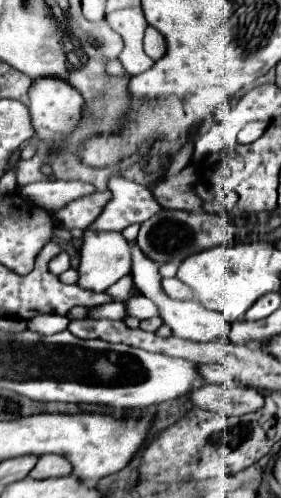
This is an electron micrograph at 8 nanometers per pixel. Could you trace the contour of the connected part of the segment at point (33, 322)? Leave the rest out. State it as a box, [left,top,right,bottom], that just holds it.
[28,314,70,334]

